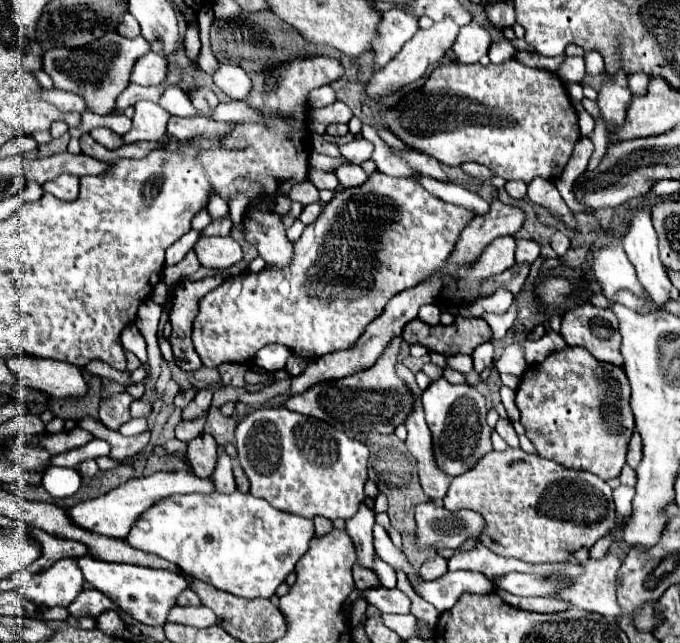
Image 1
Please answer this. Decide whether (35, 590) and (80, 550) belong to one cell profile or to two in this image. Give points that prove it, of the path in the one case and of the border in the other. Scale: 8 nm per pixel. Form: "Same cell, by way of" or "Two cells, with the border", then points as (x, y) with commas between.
Two cells, with the border (33, 574), (39, 573), (40, 571), (52, 567), (52, 565), (60, 561), (60, 559), (67, 559), (70, 557), (78, 558)

